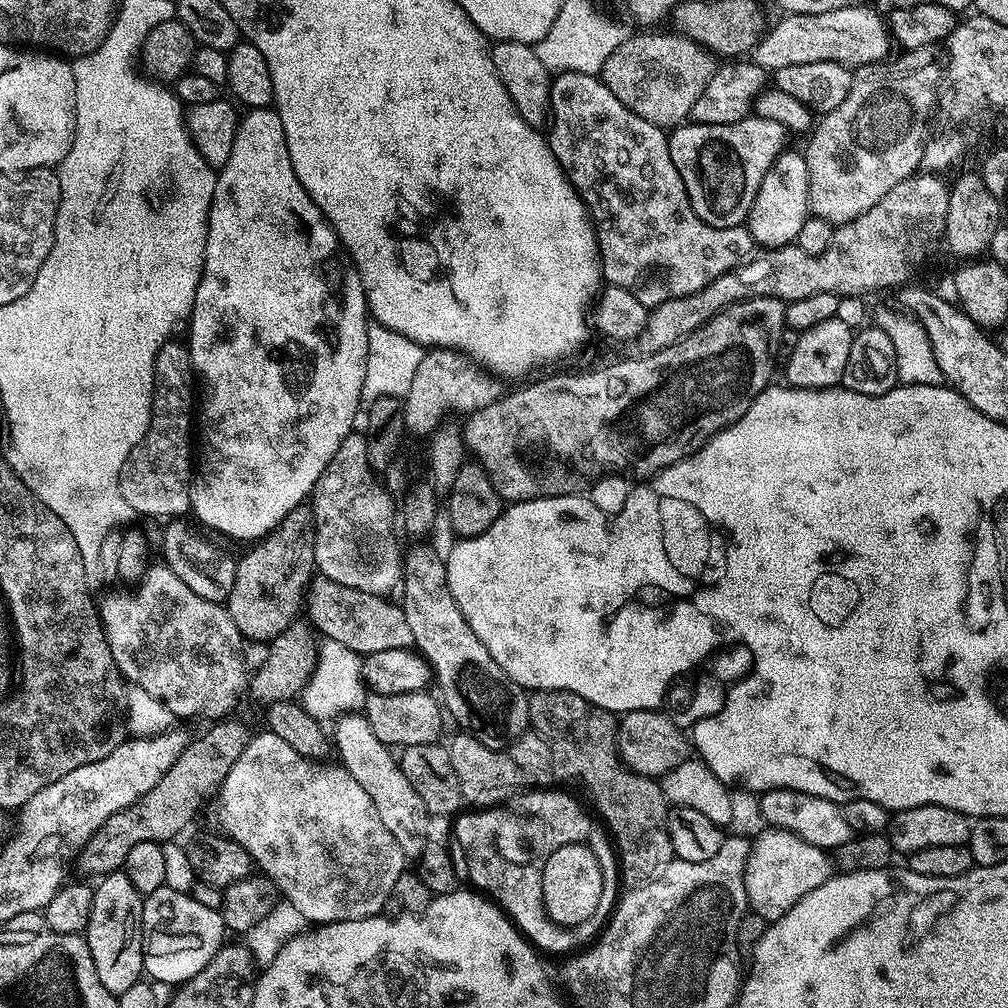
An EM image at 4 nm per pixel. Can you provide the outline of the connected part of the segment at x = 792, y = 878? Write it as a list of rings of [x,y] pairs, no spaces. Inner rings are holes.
[[[768,826],[763,830],[765,832],[752,844],[748,865],[744,868],[744,881],[746,882],[749,909],[771,922],[782,918],[786,914],[786,910],[790,910],[794,906],[794,902],[806,898],[806,894],[810,894],[810,890],[818,890],[818,886],[826,883],[834,874],[834,860],[833,857],[832,860],[828,857],[831,855],[825,849],[798,838],[793,832],[787,832],[785,828]]]

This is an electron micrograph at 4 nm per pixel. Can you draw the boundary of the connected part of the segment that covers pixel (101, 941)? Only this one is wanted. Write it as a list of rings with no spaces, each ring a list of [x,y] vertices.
[[[124,871],[110,872],[99,877],[100,885],[97,883],[92,889],[92,905],[90,906],[90,922],[86,929],[86,939],[90,946],[90,954],[94,958],[94,970],[98,970],[98,979],[101,980],[102,986],[106,986],[106,990],[110,990],[116,997],[122,994],[122,990],[126,990],[129,986],[134,986],[134,982],[138,982],[144,975],[144,932],[142,926],[142,914],[144,913],[144,896],[134,886],[134,882],[130,880]]]

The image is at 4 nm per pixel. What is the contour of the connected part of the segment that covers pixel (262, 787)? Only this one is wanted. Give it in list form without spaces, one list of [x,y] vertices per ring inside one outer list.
[[[262,730],[257,736],[255,733],[238,762],[230,766],[226,782],[214,797],[216,824],[225,837],[249,852],[253,865],[275,882],[281,897],[301,911],[309,925],[379,916],[384,907],[389,907],[394,882],[406,871],[404,851],[394,842],[394,834],[382,826],[370,794],[354,782],[352,775],[340,766],[322,767],[269,730]]]

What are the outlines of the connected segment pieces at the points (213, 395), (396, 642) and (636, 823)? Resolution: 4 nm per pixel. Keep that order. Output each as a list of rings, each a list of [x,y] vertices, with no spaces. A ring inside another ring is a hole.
[[[271,107],[254,108],[245,111],[239,123],[234,140],[234,150],[216,178],[216,189],[208,215],[208,233],[204,251],[204,269],[194,294],[194,306],[186,325],[188,341],[186,347],[192,359],[192,371],[198,381],[198,420],[204,423],[204,433],[198,436],[198,463],[195,465],[190,481],[191,515],[201,520],[199,523],[213,533],[221,532],[224,536],[233,536],[236,540],[255,542],[271,532],[294,506],[305,503],[311,497],[312,488],[326,470],[330,458],[342,446],[342,442],[353,431],[356,411],[361,411],[362,382],[366,373],[367,330],[370,323],[368,300],[364,297],[364,283],[352,263],[343,244],[340,243],[332,225],[322,214],[322,210],[310,198],[310,194],[298,182],[294,166],[290,162],[290,150],[286,150],[286,130],[282,130],[282,118]],[[307,388],[333,388],[336,393],[332,400],[340,407],[340,424],[296,424],[296,420],[312,420],[316,412],[324,408],[324,400],[316,396],[304,409],[296,408],[300,404],[300,392]]]
[[[316,578],[306,596],[306,610],[312,614],[311,623],[323,637],[355,652],[367,654],[378,650],[411,649],[414,634],[410,634],[404,609],[399,603],[391,604],[390,601],[383,596],[342,586],[333,580]]]
[[[570,690],[533,691],[528,697],[528,705],[529,725],[546,738],[550,746],[554,758],[553,777],[557,781],[573,780],[578,787],[584,788],[585,794],[592,799],[594,812],[596,807],[595,815],[604,819],[612,835],[610,840],[616,849],[623,883],[634,889],[662,875],[674,859],[668,833],[670,805],[664,797],[663,787],[655,779],[629,772],[621,764],[616,750],[617,717]]]

